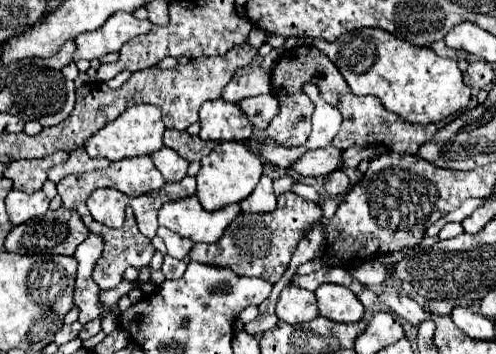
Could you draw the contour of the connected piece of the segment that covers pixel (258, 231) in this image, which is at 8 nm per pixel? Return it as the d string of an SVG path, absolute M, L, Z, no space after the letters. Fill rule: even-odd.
M284 193L278 197L278 207L272 213L240 213L226 229L222 239L212 245L196 243L190 249L190 259L214 267L232 269L240 277L260 277L276 283L286 271L298 241L304 237L306 225L314 225L322 219L322 209L318 203L310 203L296 193Z

